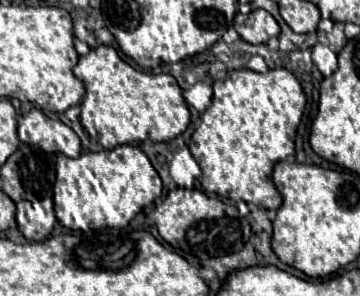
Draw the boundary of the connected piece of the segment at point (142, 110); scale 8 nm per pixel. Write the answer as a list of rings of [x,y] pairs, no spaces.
[[[101,45],[91,49],[85,57],[79,57],[73,73],[87,89],[81,101],[81,125],[87,129],[89,137],[105,149],[145,139],[169,141],[181,135],[189,125],[189,107],[175,77],[137,71],[127,65],[113,47]]]

